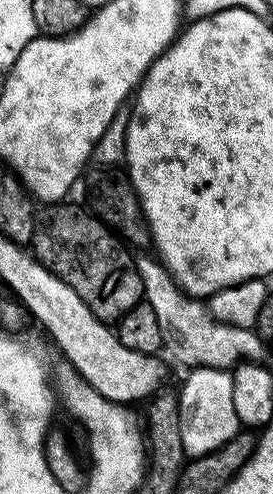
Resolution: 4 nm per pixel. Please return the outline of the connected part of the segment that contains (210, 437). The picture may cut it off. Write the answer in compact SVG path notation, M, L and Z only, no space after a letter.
M199 366L189 371L186 383L180 389L180 406L184 411L181 419L182 449L190 458L198 458L201 454L211 454L219 450L223 444L230 442L240 433L240 423L236 412L236 404L233 403L232 390L234 388L234 375L229 369L216 366Z

